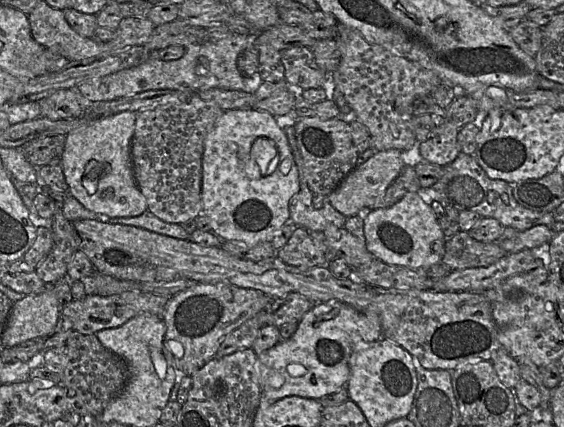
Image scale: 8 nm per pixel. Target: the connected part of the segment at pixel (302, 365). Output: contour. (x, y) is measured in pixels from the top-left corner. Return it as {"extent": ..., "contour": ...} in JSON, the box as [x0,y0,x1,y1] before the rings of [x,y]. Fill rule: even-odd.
{"extent":[258,301,382,400],"contour":[[[338,301],[314,303],[298,322],[295,333],[287,341],[278,342],[274,347],[258,355],[259,383],[261,393],[275,399],[299,396],[320,400],[324,396],[346,387],[350,376],[349,360],[354,346],[359,343],[374,342],[382,338],[382,327],[378,315],[361,313],[349,305]],[[278,373],[283,377],[283,385],[278,389],[270,387],[271,375]]]}

